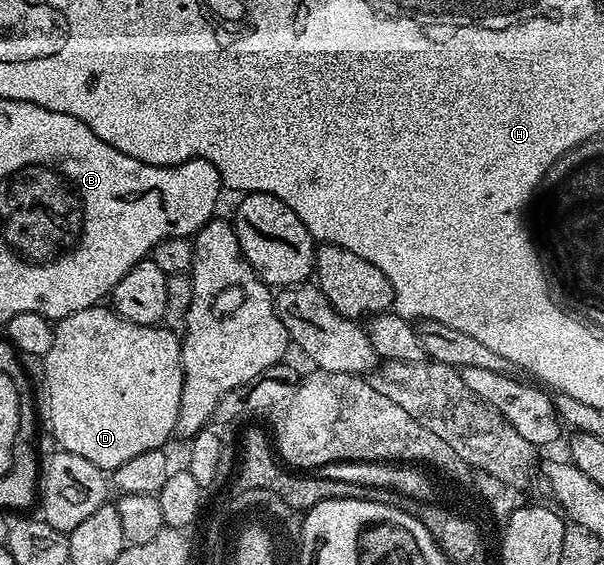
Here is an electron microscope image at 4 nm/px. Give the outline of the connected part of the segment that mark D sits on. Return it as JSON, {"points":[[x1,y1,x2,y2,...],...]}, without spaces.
{"points":[[96,307,77,311,73,315,63,318,55,325,55,334,53,335,53,347,49,347,46,357,42,358,43,365,43,393,41,389,41,421,47,424,49,432,55,436,55,441,60,450,64,453,81,455,81,459,89,459,97,468,104,471,113,471,121,467,121,463,141,455,144,451,153,451,162,449,168,443,167,440,173,437,175,433,175,424,177,423,177,411,181,407,181,391,183,390,183,351,181,341,178,336,171,333,170,330,159,325,142,325,133,323,129,319,120,317,114,308]]}

